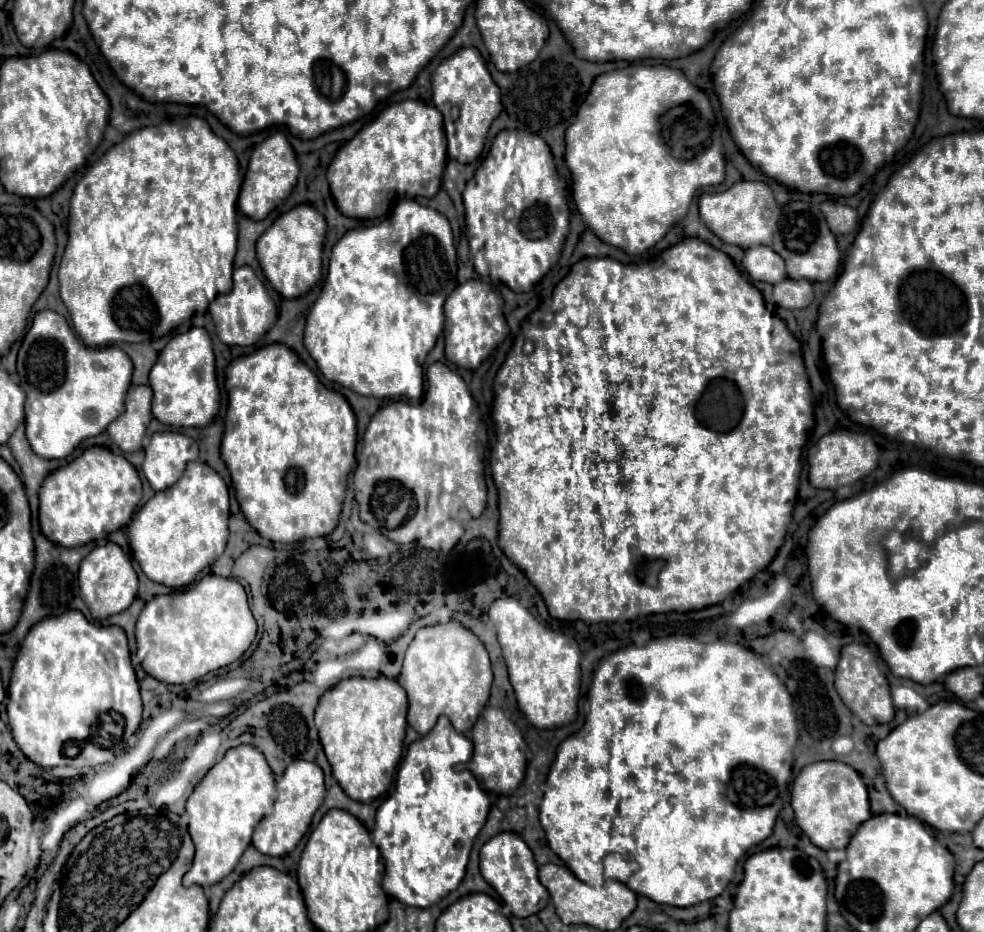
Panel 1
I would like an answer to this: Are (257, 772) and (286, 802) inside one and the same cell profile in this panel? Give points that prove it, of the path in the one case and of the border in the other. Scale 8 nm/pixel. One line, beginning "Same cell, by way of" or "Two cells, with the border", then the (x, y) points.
Two cells, with the border (251, 845), (252, 836), (259, 821), (262, 821), (263, 817), (269, 816), (273, 809), (275, 797), (277, 797), (276, 778)

